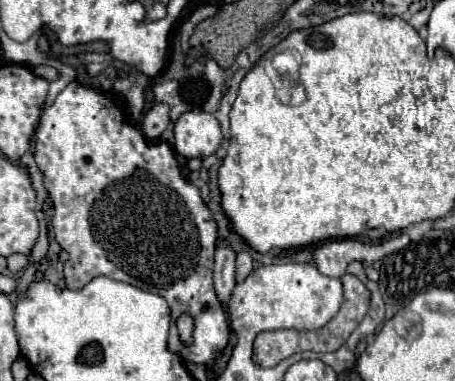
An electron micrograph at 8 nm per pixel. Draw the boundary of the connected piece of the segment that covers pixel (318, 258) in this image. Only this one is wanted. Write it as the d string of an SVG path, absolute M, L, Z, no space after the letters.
M331 239L331 241L319 243L313 249L311 263L323 275L343 277L349 263L361 261L361 263L373 265L385 255L387 255L385 243L363 243L357 239Z

